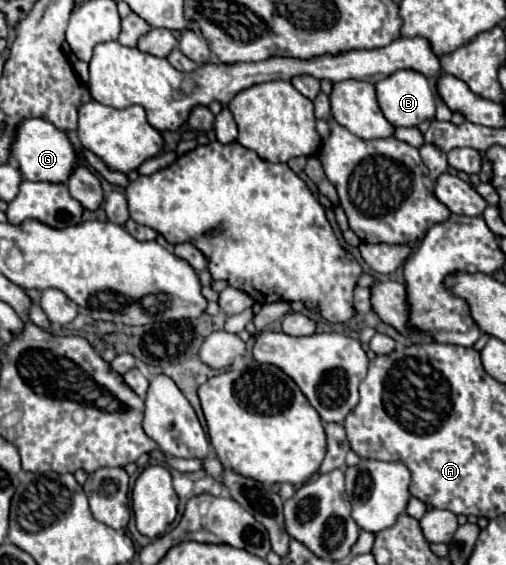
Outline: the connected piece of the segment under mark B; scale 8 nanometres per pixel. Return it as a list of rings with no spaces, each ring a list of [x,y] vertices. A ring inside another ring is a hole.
[[[396,70],[394,74],[376,82],[376,96],[386,120],[396,126],[418,126],[428,118],[432,120],[436,112],[436,96],[430,88],[430,82],[416,70]]]

